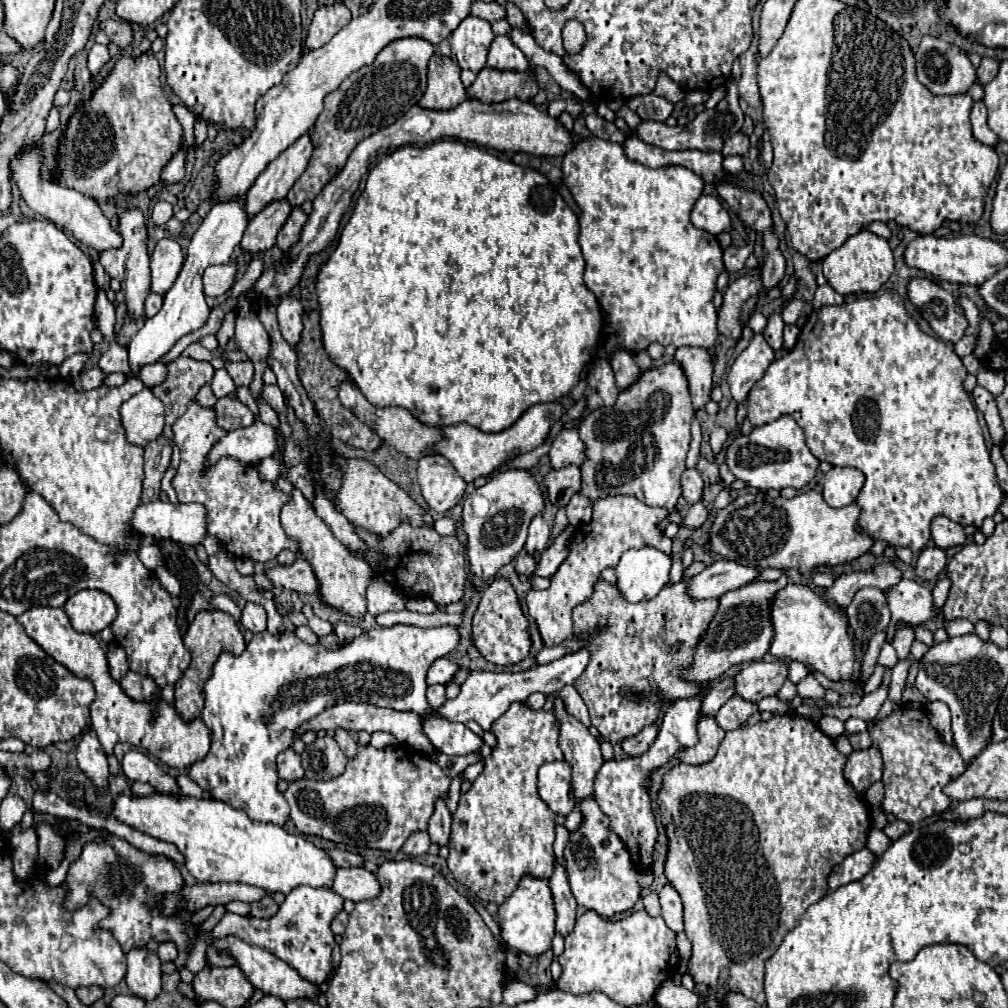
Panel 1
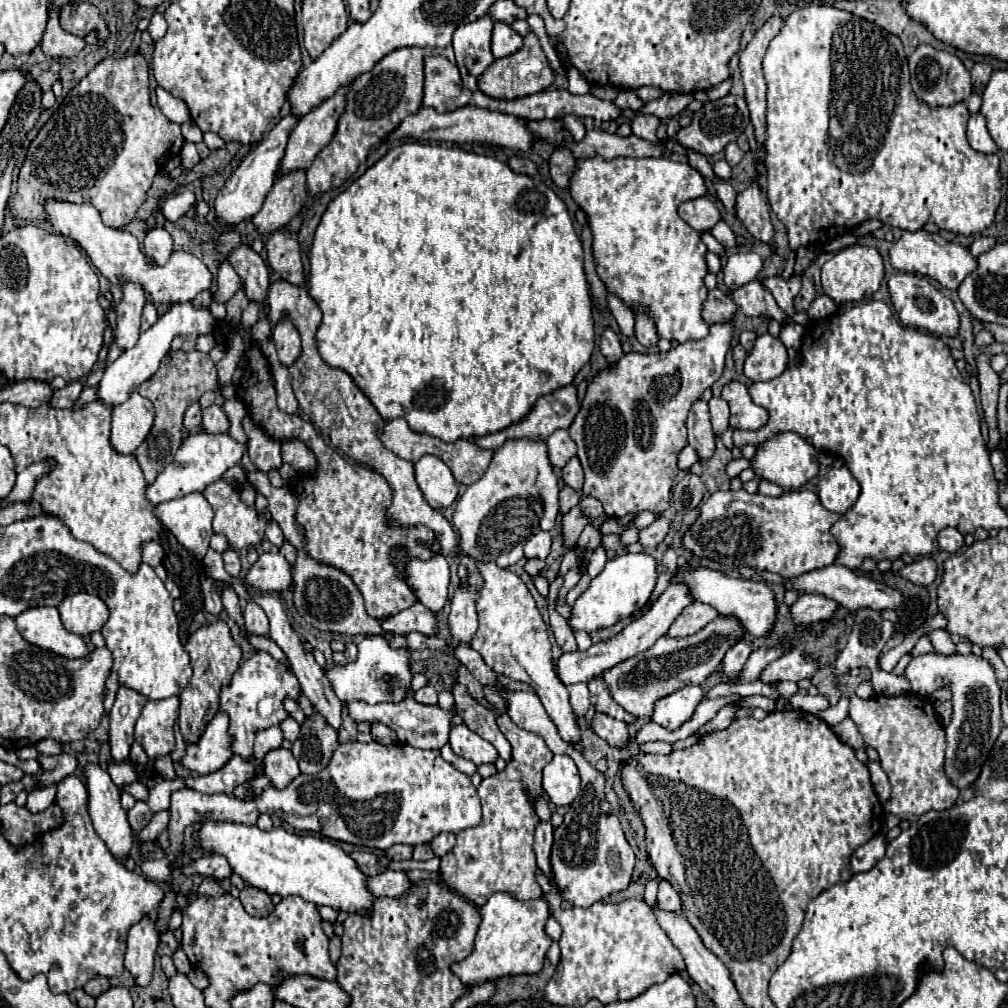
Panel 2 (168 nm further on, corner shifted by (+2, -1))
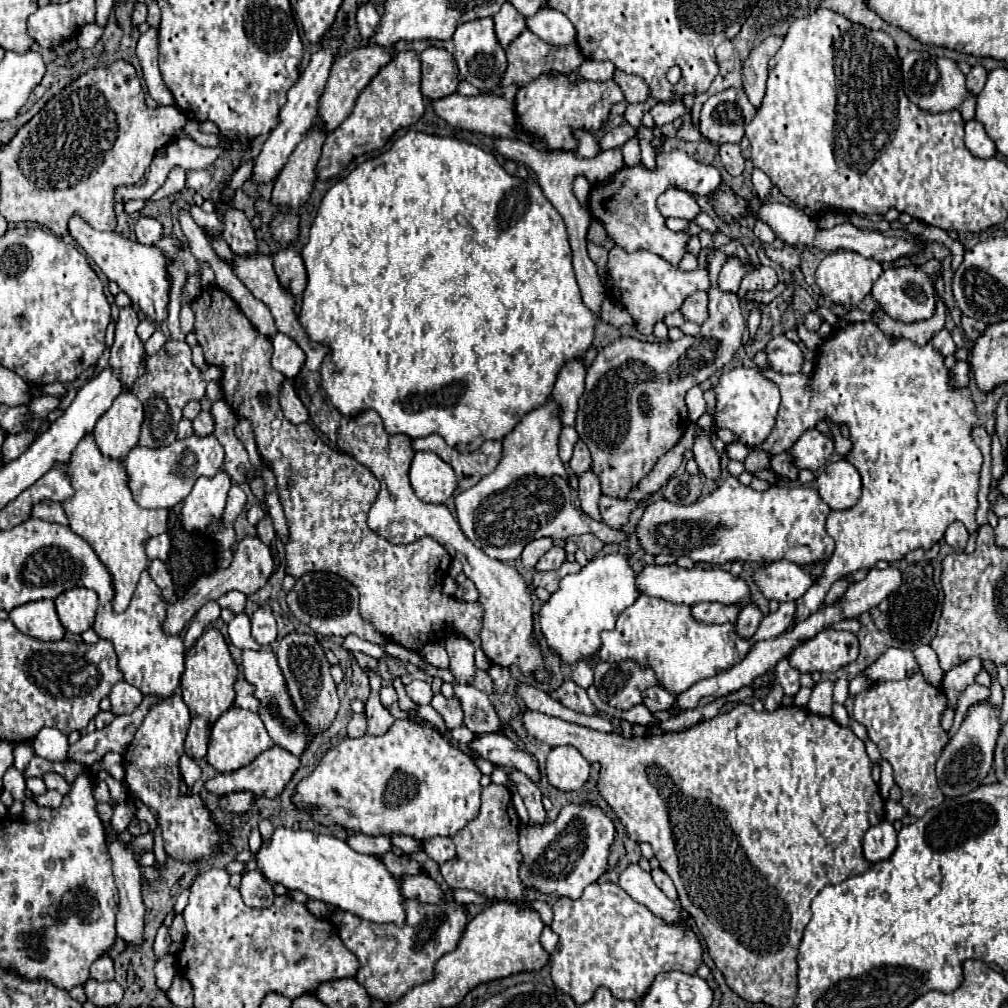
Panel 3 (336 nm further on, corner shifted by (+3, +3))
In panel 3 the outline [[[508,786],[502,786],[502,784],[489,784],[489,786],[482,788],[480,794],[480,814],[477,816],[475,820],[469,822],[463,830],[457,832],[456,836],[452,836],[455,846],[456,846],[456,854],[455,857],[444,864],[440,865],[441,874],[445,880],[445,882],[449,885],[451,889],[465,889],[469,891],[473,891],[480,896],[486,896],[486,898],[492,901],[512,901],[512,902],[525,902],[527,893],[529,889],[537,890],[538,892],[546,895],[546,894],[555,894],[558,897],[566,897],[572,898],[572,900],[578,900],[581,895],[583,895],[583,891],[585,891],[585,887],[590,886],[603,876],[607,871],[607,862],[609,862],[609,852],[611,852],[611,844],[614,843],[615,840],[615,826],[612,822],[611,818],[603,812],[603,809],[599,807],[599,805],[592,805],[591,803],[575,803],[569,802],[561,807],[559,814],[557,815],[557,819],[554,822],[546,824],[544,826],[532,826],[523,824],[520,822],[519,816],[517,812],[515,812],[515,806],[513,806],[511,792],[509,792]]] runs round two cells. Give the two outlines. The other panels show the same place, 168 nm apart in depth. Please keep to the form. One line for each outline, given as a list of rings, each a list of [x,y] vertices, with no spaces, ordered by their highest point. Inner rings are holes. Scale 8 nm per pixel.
[[[494,783],[482,788],[479,816],[469,822],[463,830],[457,832],[456,836],[452,836],[456,846],[455,857],[440,865],[441,874],[449,888],[473,891],[480,894],[480,896],[486,896],[490,902],[525,902],[529,887],[520,878],[521,864],[524,864],[524,857],[520,852],[519,845],[520,825],[522,822],[520,822],[519,816],[515,812],[515,806],[511,802],[512,796],[509,791],[508,786]]]
[[[569,802],[561,807],[557,819],[544,826],[521,823],[519,845],[524,857],[520,878],[529,889],[558,897],[578,900],[585,887],[590,886],[607,871],[615,826],[599,805]]]

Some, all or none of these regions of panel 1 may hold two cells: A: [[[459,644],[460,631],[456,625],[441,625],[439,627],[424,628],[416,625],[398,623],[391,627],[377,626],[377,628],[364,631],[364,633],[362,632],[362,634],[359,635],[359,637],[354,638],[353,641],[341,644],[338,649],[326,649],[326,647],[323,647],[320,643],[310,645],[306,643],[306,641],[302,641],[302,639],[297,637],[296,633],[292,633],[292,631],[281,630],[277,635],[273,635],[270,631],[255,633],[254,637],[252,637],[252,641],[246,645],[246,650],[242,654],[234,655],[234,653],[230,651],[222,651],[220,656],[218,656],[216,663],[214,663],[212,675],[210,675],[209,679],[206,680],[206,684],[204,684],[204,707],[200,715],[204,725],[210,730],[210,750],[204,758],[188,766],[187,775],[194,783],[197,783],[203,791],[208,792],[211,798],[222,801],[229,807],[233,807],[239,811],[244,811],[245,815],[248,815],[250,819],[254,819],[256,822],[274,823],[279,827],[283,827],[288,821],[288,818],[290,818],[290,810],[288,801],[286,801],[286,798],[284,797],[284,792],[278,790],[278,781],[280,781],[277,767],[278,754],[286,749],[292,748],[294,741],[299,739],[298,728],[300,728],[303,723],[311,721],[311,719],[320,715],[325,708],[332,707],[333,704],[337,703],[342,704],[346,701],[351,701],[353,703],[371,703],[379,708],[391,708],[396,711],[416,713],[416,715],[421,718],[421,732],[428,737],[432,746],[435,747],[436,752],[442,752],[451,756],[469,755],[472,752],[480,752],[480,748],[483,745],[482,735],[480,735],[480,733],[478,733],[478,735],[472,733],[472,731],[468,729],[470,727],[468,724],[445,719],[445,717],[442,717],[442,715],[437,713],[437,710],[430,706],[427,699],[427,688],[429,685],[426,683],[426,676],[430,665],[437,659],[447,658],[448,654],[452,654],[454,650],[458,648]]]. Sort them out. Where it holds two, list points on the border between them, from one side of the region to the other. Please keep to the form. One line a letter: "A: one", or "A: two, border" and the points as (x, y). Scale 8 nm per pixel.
A: one

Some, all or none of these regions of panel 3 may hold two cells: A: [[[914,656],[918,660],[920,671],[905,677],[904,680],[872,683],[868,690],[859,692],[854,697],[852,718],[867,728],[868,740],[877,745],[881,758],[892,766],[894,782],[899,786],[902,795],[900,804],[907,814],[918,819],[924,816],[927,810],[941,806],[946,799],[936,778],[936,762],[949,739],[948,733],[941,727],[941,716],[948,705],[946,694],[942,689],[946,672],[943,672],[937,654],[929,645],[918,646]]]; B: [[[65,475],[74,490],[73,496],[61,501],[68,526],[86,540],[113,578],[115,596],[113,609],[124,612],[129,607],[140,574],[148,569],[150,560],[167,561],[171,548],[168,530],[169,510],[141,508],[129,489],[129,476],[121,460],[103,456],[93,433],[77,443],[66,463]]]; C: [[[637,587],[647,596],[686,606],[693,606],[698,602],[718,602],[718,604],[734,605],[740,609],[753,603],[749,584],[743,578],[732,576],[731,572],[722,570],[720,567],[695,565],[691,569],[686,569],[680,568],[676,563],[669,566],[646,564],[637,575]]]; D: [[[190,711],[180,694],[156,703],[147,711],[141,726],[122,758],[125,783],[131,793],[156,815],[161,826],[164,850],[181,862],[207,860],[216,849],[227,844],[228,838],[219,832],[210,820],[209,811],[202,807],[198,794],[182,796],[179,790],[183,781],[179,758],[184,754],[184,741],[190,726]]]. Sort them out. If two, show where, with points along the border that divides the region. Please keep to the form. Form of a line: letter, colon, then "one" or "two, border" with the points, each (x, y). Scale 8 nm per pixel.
A: two, border (920, 671), (920, 674), (928, 683), (941, 687)
B: two, border (166, 531), (151, 537), (144, 544), (145, 554), (149, 560)
C: one
D: one

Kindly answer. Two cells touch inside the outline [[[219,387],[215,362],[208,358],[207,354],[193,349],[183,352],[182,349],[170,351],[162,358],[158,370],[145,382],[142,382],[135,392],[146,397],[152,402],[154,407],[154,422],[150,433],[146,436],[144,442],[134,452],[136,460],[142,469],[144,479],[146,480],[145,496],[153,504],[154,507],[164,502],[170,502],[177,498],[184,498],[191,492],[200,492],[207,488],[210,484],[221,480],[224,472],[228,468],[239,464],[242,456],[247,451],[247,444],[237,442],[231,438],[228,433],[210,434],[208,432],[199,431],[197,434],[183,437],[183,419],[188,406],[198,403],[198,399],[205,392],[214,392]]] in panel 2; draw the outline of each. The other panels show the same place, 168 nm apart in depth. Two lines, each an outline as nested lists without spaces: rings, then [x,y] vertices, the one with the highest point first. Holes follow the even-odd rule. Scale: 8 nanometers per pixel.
[[[182,349],[168,352],[162,358],[158,370],[138,386],[135,392],[150,400],[154,407],[152,429],[134,452],[146,483],[152,484],[158,473],[174,460],[183,440],[183,419],[188,406],[198,403],[198,399],[205,392],[214,392],[218,387],[215,362],[212,362],[207,354],[196,349],[188,352],[183,352]]]
[[[199,431],[197,434],[183,437],[182,443],[174,455],[174,460],[158,473],[152,484],[147,483],[145,496],[156,507],[158,504],[170,502],[170,500],[184,498],[191,492],[202,493],[207,486],[221,480],[228,468],[239,464],[246,451],[247,444],[240,444],[228,433],[210,434]]]

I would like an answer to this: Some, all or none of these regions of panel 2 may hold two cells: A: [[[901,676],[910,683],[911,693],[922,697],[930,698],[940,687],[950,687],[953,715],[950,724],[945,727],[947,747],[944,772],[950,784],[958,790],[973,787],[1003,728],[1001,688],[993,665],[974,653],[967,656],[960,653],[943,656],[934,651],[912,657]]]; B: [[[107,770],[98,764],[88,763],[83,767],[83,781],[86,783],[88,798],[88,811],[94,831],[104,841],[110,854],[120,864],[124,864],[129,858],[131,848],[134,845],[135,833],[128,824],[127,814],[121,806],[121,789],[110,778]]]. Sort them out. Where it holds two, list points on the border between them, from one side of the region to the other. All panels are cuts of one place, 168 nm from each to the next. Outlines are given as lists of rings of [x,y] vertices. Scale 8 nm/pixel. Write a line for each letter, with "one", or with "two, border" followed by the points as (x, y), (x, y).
A: one
B: one

